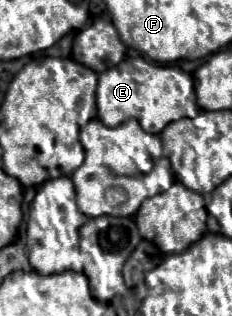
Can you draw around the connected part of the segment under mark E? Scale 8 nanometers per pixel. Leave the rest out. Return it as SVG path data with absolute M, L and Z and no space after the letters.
M137 56L133 60L125 58L115 68L99 74L97 110L105 126L117 126L129 118L135 118L139 120L141 128L151 134L159 134L173 120L193 118L199 114L193 78L177 66L155 64L145 60L143 56Z

